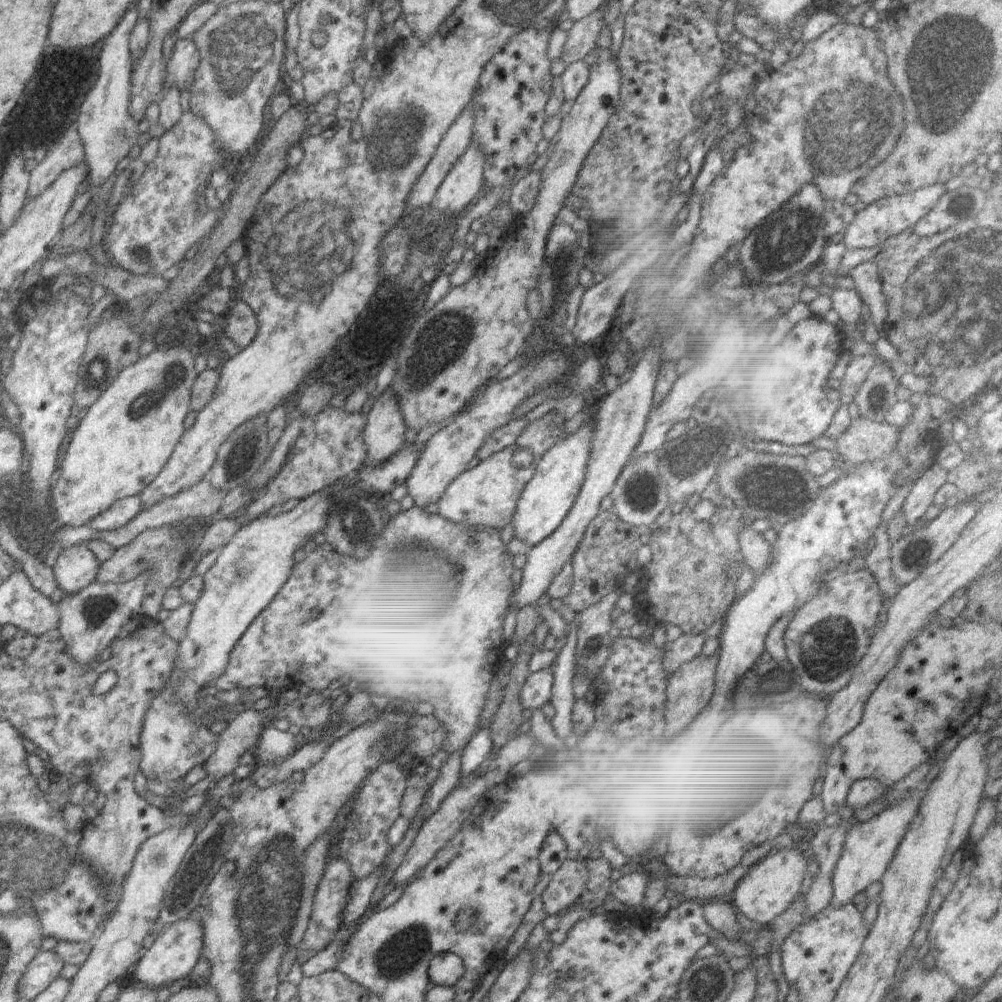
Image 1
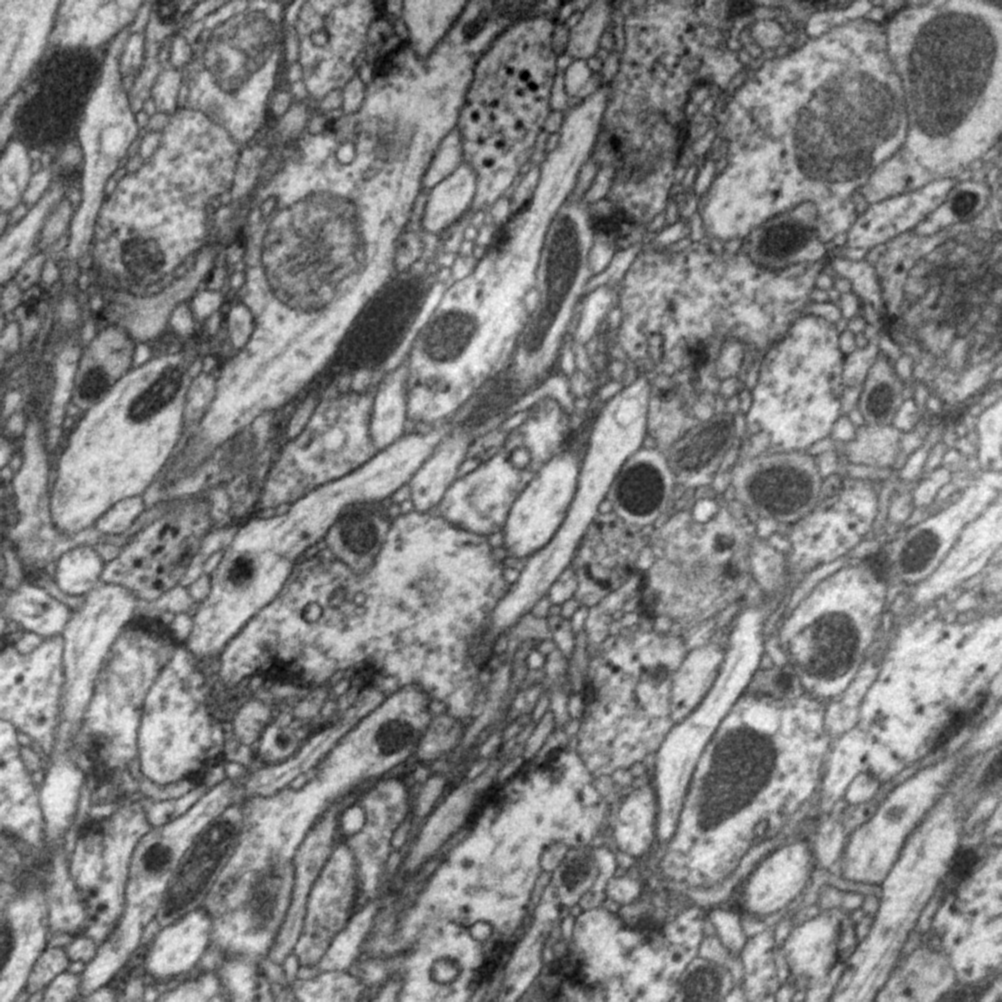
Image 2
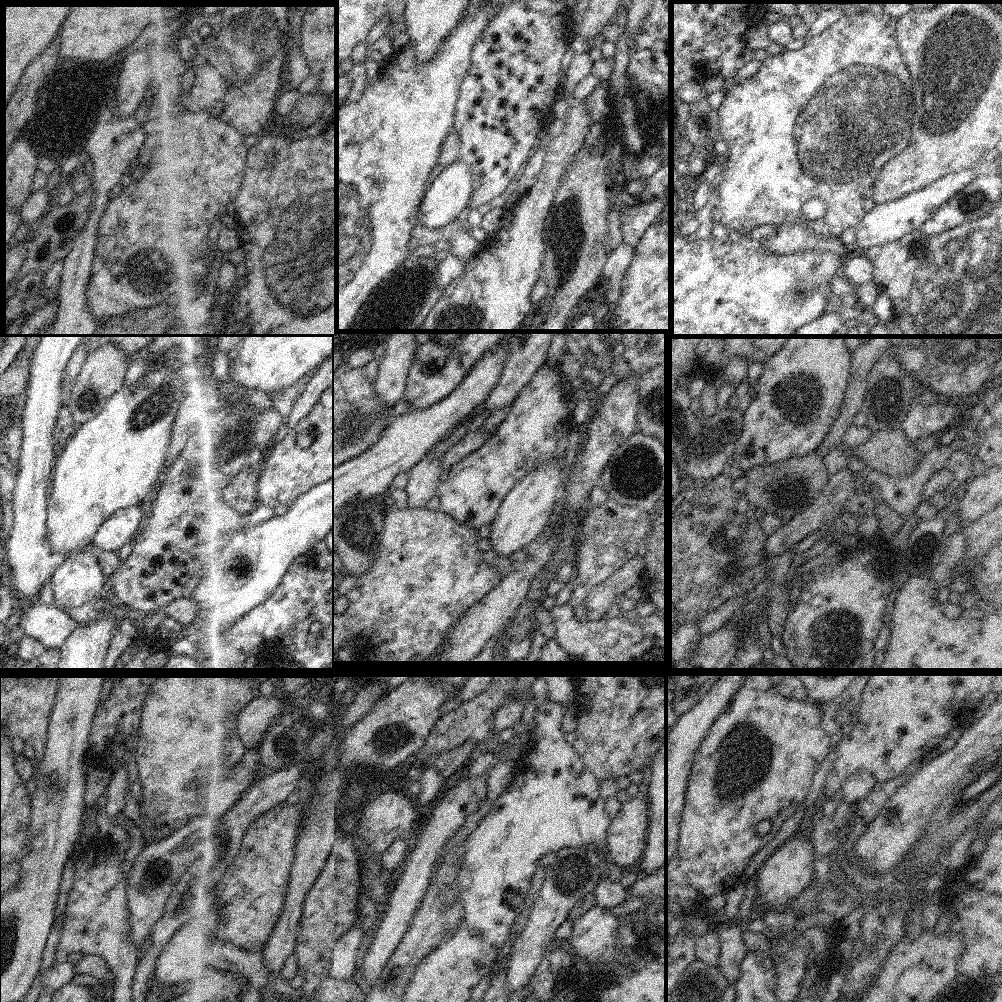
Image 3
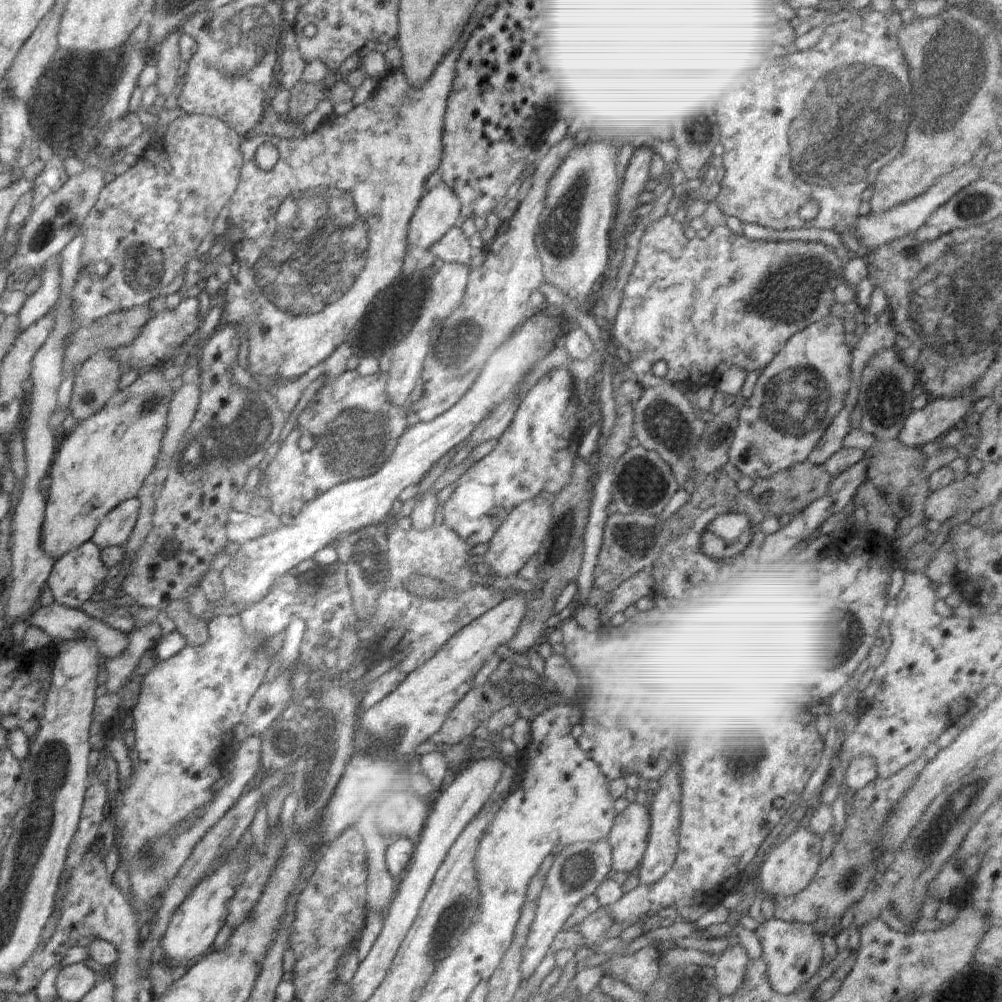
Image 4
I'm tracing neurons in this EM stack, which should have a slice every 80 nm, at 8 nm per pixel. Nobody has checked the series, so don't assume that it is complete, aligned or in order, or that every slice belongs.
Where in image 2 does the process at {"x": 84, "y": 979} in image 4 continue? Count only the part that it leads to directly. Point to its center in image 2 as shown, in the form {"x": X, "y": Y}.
{"x": 64, "y": 990}

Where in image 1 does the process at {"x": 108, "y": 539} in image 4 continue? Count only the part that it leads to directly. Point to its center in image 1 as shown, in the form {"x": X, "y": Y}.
{"x": 123, "y": 512}

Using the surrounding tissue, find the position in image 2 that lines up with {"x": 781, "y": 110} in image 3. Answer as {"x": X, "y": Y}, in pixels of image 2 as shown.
{"x": 776, "y": 112}

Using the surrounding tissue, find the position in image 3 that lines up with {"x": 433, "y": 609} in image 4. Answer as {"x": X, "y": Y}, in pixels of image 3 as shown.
{"x": 428, "y": 596}

